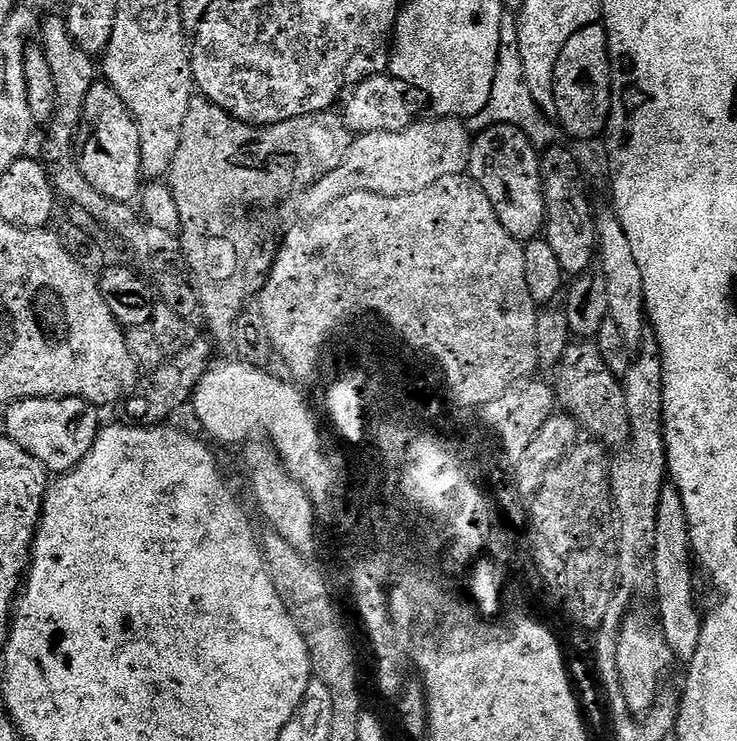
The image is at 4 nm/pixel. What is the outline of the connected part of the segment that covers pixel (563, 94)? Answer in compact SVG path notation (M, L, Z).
M603 23L591 24L562 49L558 54L558 66L554 70L554 98L558 106L558 124L565 133L576 140L592 140L595 136L603 137L608 126L608 115L612 113L612 64L608 60L608 35Z

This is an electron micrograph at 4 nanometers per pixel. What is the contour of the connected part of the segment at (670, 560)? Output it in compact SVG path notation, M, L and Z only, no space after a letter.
M665 483L658 498L658 518L654 530L654 574L656 575L656 587L654 597L660 603L660 616L658 623L663 632L666 642L670 646L673 657L691 658L698 650L698 638L702 634L702 612L696 609L696 592L692 589L692 564L694 568L694 553L692 551L692 540L688 536L688 519L684 503L676 485Z

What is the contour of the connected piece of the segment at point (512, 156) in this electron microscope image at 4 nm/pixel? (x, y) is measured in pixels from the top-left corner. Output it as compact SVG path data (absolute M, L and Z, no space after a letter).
M492 124L485 132L475 133L466 153L466 172L473 184L480 188L494 206L494 214L515 240L527 242L537 239L544 230L544 183L540 177L540 156L531 144L509 124Z

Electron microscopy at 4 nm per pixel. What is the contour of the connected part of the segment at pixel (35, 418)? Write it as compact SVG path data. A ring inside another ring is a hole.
M76 396L55 400L16 400L3 409L3 435L30 454L49 473L63 474L77 468L96 441L97 409Z

